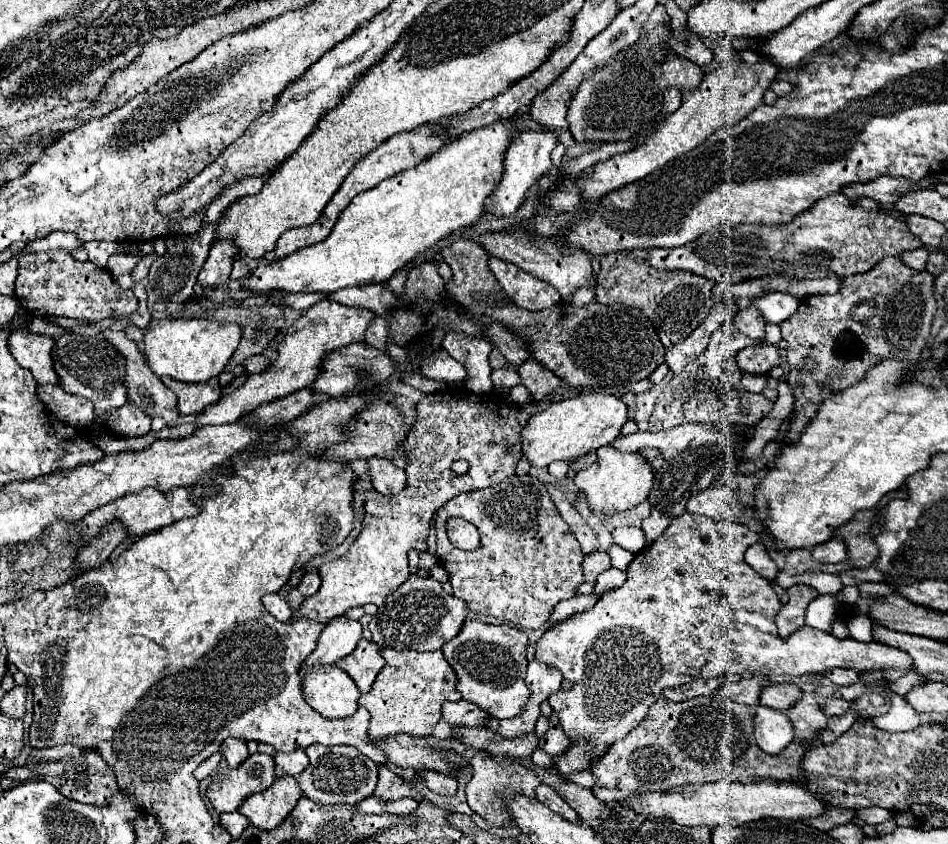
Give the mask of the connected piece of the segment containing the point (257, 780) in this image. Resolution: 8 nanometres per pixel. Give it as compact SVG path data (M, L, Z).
M252 753L238 769L226 767L218 771L206 789L206 797L216 811L232 813L240 809L246 797L268 789L274 781L272 757Z

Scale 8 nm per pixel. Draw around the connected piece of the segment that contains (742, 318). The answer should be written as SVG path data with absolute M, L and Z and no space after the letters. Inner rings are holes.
M754 305L740 309L732 321L750 339L764 339L766 337L766 321L764 321L764 317L760 317L760 309L756 309Z

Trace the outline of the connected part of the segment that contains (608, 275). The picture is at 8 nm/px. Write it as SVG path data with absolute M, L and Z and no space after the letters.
M630 251L610 253L600 261L600 273L596 281L596 301L598 303L622 303L628 307L640 309L656 327L660 341L666 347L672 347L708 317L712 309L712 287L714 281L688 273L688 271L656 271L644 259L636 257Z

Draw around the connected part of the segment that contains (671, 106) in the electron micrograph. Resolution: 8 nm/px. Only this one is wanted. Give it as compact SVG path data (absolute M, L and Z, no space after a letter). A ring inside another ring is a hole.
M666 89L664 93L664 113L672 113L680 107L680 101L682 101L682 93L678 89Z

